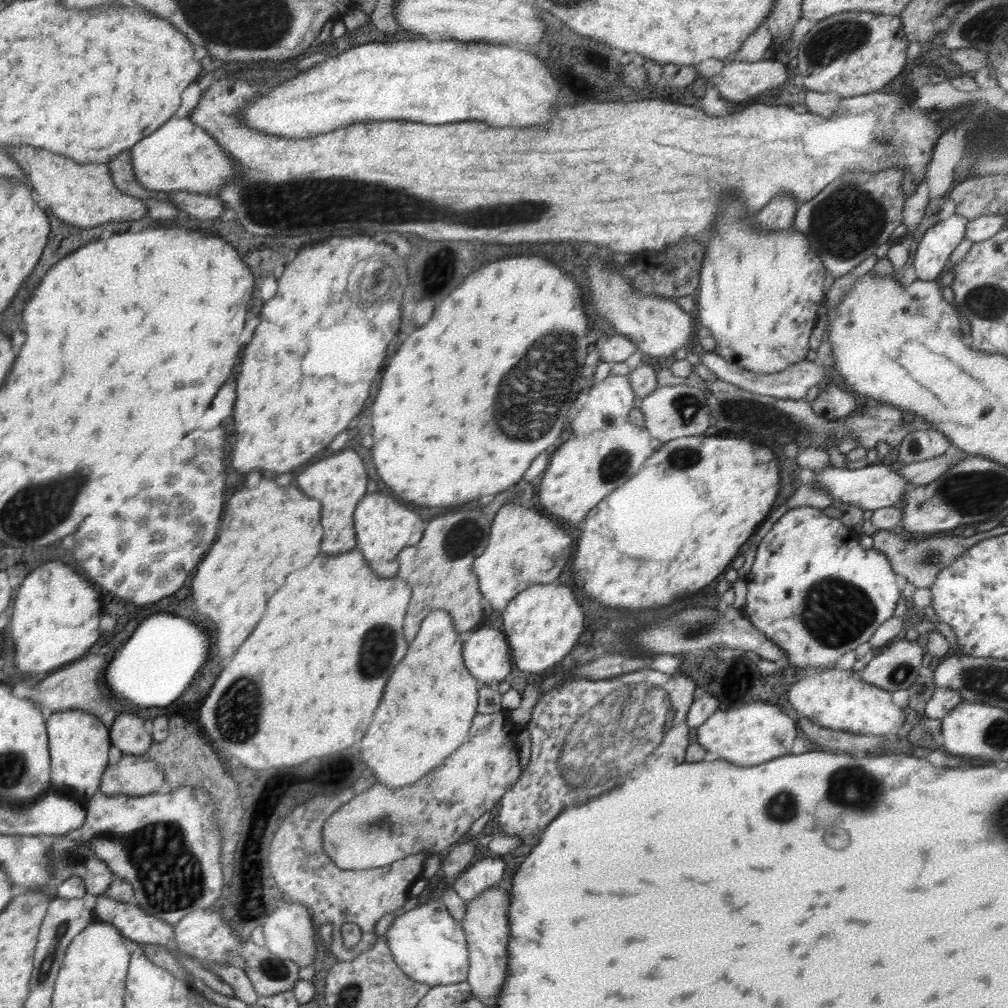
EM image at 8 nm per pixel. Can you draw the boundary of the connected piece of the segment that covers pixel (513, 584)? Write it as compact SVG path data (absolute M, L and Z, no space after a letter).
M506 504L498 510L488 548L472 565L479 589L493 611L502 612L509 602L532 585L550 584L560 576L572 556L572 538L560 524L535 508Z

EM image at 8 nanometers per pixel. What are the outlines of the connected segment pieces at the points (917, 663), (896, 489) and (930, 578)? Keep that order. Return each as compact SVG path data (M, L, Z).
M902 639L883 648L859 672L868 684L883 688L889 693L910 688L924 672L922 648L917 641Z
M882 462L868 464L863 468L847 469L837 468L832 465L825 466L823 470L815 472L817 477L814 483L817 487L830 493L834 500L865 510L878 510L888 506L901 505L901 498L907 491L908 483L898 472L899 465L884 465Z
M877 530L871 537L873 538L873 548L888 557L893 572L902 581L910 581L917 588L929 588L936 580L940 570L944 570L944 566L952 564L958 559L958 556L964 554L964 551L968 550L972 545L993 536L990 532L980 532L980 534L974 534L970 538L962 536L937 538L934 535L916 537L908 536L908 534L895 534L889 530Z

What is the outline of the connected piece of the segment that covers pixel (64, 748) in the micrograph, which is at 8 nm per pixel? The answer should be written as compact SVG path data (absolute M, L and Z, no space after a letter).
M80 709L56 711L48 715L47 729L51 737L52 785L58 790L87 795L88 799L100 793L110 750L104 723L96 715Z

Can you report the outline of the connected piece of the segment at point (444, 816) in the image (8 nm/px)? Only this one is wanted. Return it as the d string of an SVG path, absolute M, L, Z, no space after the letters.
M505 711L474 716L467 739L428 776L420 782L408 784L404 788L388 790L376 782L368 792L360 794L344 808L332 814L323 824L320 836L324 842L324 853L336 866L344 870L364 870L380 868L408 855L434 853L443 855L452 846L467 837L467 830L480 815L490 811L496 802L504 798L504 793L520 778L519 747L516 736L520 728L506 715Z

